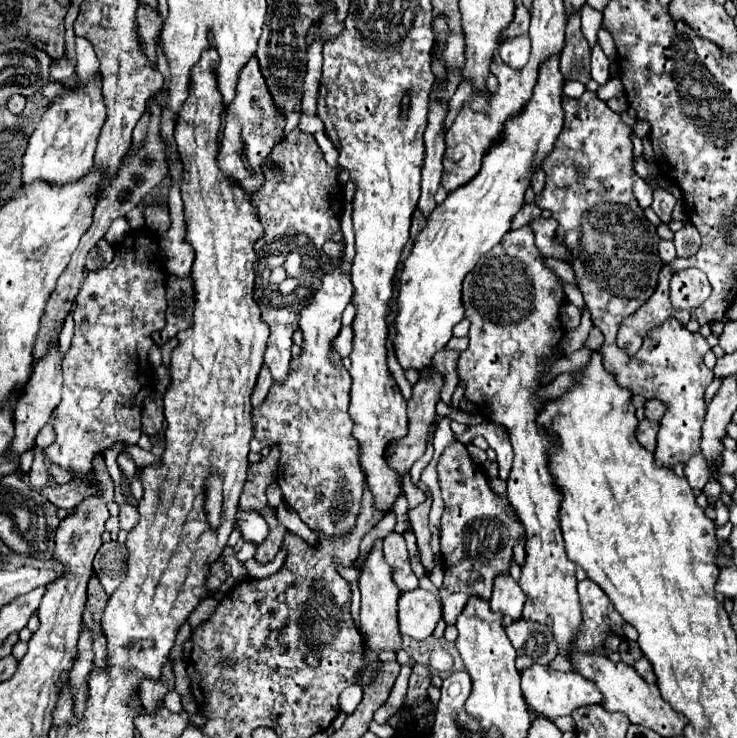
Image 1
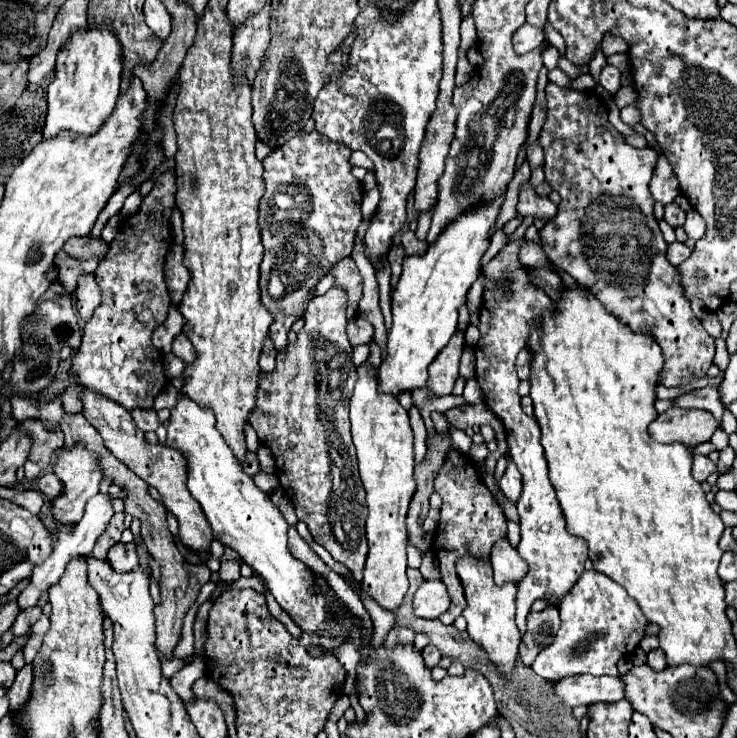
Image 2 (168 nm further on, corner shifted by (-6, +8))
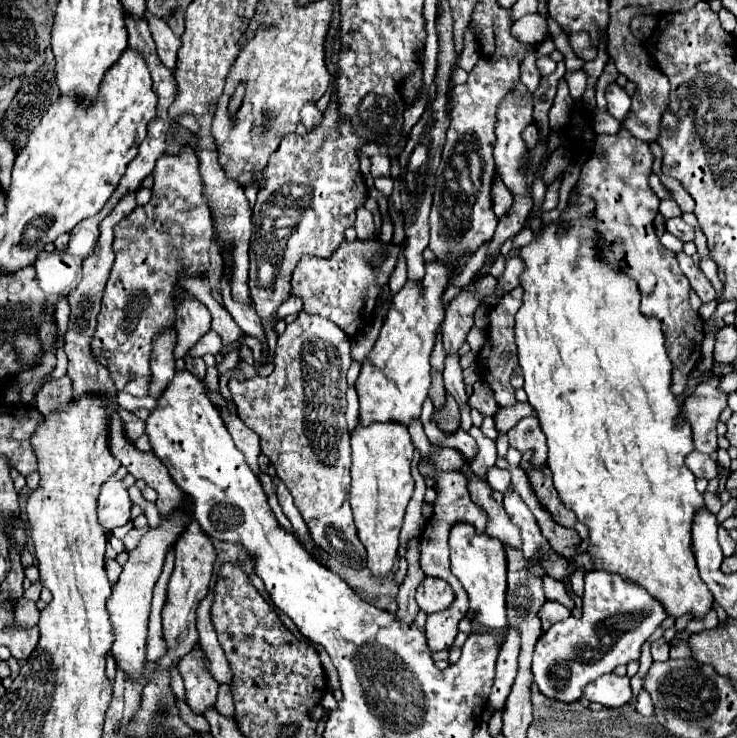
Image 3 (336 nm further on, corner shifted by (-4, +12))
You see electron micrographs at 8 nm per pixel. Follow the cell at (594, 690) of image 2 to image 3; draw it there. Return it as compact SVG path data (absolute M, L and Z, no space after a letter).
M607 674L601 676L599 680L591 682L587 686L585 698L589 702L599 702L607 708L619 708L623 704L629 704L633 698L631 686L629 686L629 678L627 676L617 676L617 674Z

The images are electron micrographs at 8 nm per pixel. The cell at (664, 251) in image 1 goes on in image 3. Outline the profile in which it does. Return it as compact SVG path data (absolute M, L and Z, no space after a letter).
M681 252L681 254L677 256L677 260L679 260L679 266L681 266L683 274L689 278L691 290L701 298L701 302L705 304L705 302L715 300L715 298L717 298L717 294L715 294L715 290L713 290L711 282L709 282L709 280L705 278L705 274L695 266L695 262L693 262L685 252Z

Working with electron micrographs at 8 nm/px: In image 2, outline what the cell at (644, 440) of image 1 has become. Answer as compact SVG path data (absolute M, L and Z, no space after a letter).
M669 408L649 424L651 438L661 444L681 442L685 446L695 446L711 440L715 430L717 422L707 410Z

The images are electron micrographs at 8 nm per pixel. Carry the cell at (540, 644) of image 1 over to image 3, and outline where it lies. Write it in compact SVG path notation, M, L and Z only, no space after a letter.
M553 600L545 602L543 612L539 612L539 618L541 618L541 622L543 622L543 630L547 630L551 624L555 624L555 622L559 622L559 620L565 620L567 616L571 616L571 610L565 608L565 606L559 604L559 602L553 602Z

